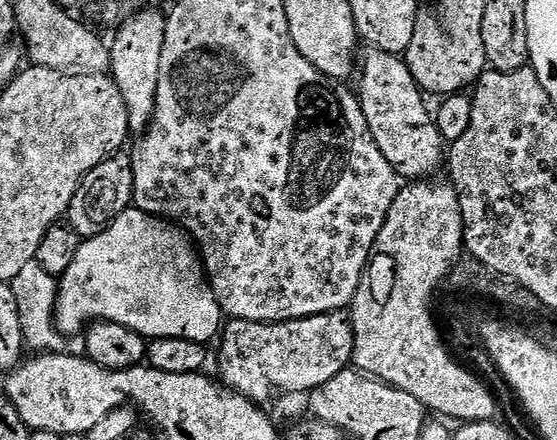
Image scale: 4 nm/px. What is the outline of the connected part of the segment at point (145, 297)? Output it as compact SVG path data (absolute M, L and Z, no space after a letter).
M129 208L125 212L121 212L121 216L114 218L105 232L80 241L73 264L69 264L69 268L58 279L58 283L59 294L55 300L55 326L64 336L72 336L71 334L82 335L93 322L112 322L113 324L121 324L125 328L143 335L148 340L184 338L185 340L207 344L210 343L209 340L214 334L216 337L220 333L221 327L225 322L223 310L219 307L219 302L211 290L210 281L204 271L203 259L198 249L193 245L192 239L174 222L168 222L166 218L157 218L153 214L146 214L144 210Z

